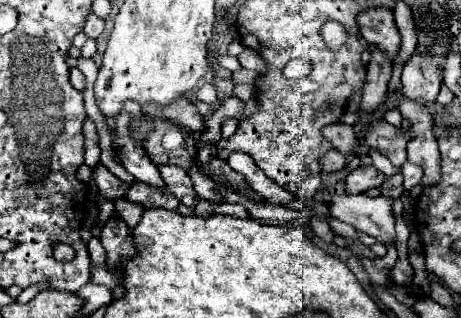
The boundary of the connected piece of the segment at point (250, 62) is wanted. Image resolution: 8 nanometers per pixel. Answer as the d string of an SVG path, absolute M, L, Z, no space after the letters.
M246 48L240 56L238 56L238 60L240 60L240 64L242 64L242 68L248 68L248 70L254 70L254 72L258 72L258 74L262 74L262 72L266 72L266 62L260 58L260 54L256 52L256 50L252 50L252 48Z

